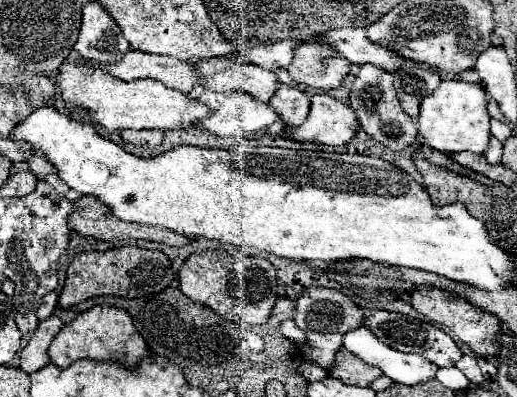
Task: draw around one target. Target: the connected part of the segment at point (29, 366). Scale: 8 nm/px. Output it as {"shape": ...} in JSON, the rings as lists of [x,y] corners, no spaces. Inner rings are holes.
{"shape":[[[51,315],[49,319],[39,323],[37,331],[27,341],[27,345],[23,347],[21,357],[19,357],[19,367],[25,373],[35,373],[35,371],[39,371],[41,367],[45,367],[49,363],[47,347],[51,345],[51,341],[55,339],[55,335],[59,333],[61,327],[63,327],[63,321],[57,315]]]}

